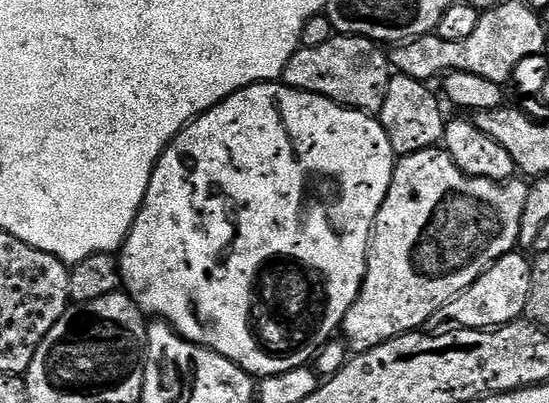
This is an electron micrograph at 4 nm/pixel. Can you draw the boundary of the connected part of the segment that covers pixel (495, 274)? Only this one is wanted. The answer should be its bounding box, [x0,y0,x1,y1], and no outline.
[435,253,532,331]

